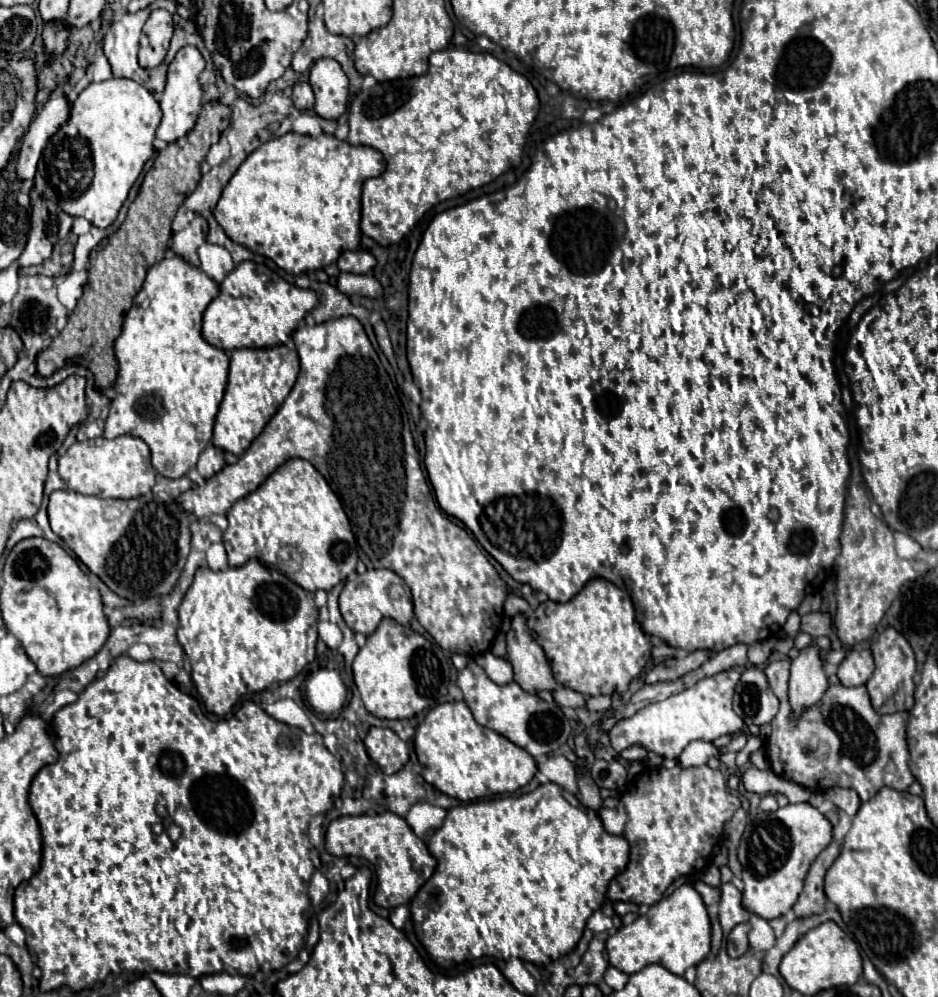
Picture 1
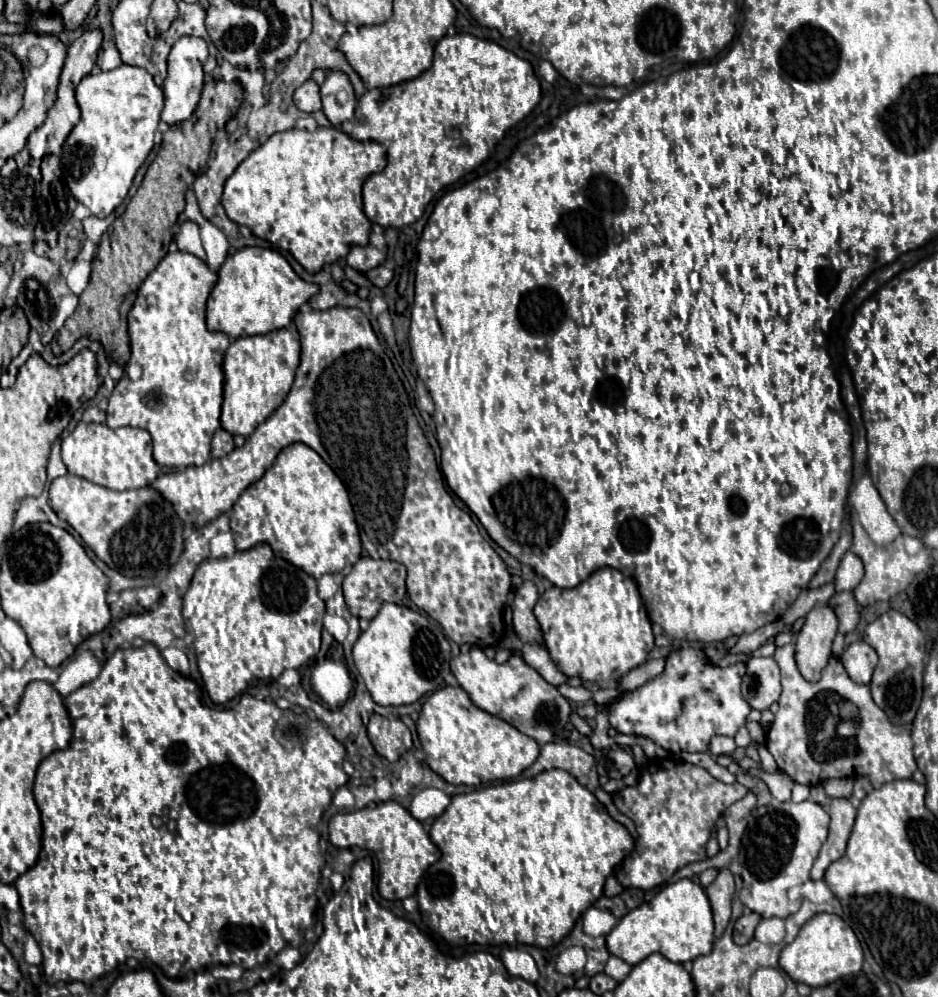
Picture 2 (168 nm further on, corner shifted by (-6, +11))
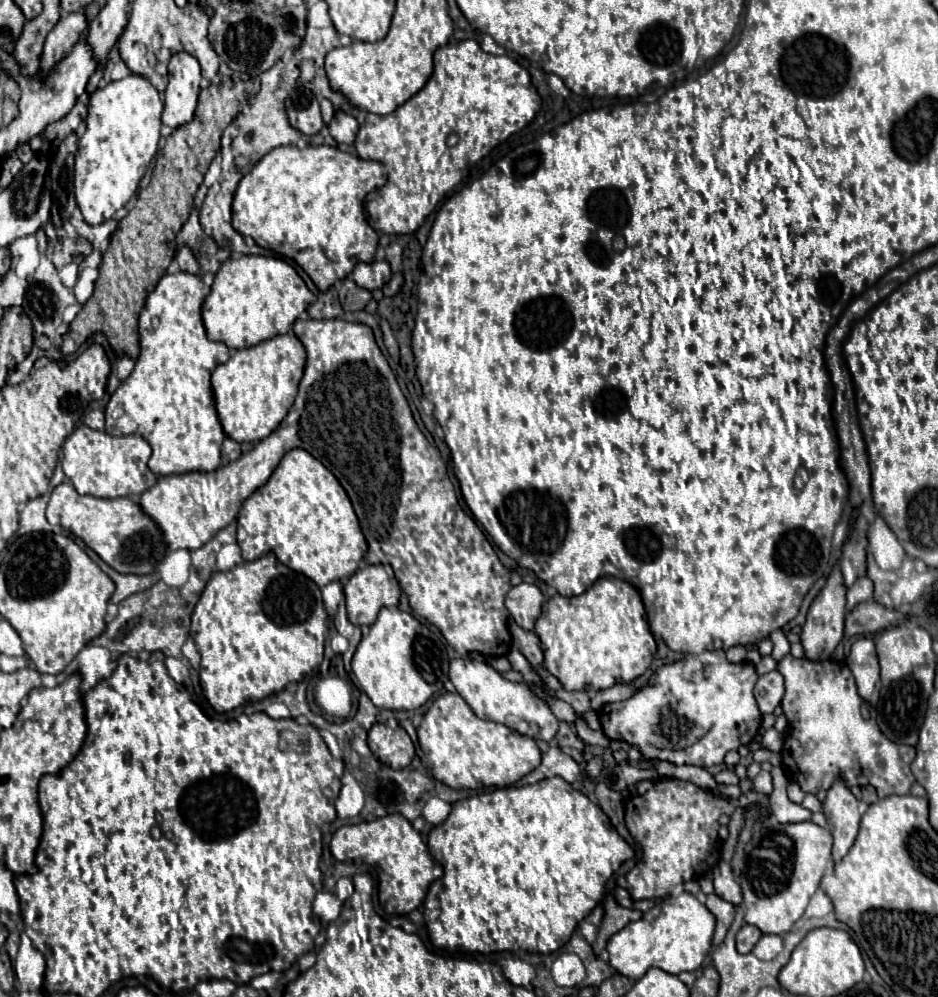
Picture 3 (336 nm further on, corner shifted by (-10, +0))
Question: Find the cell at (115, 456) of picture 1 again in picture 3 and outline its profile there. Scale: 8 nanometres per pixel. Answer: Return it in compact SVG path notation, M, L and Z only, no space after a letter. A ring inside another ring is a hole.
M88 426L76 428L62 446L62 468L78 494L98 498L138 498L144 490L156 484L156 476L148 470L150 444L136 434L110 436Z

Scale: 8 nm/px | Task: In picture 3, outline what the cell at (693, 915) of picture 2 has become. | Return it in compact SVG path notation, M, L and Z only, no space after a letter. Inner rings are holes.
M682 892L676 898L664 899L644 913L642 920L630 922L620 932L610 936L606 944L610 966L630 980L642 978L650 968L660 968L668 974L680 974L684 970L694 972L702 966L712 946L714 924L716 918L712 918L710 910L692 894Z

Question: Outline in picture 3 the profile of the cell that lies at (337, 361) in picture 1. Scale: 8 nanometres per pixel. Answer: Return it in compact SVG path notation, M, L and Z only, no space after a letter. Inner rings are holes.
M314 318L298 319L294 322L292 328L294 328L294 334L298 336L298 340L304 344L306 350L306 366L302 382L300 382L300 390L298 390L298 396L296 396L296 402L294 402L294 406L290 408L288 416L282 420L280 428L276 428L268 438L260 440L250 452L242 454L238 460L234 460L234 462L230 462L230 464L226 464L226 466L220 466L220 468L214 470L214 472L188 472L188 474L174 474L174 476L158 478L158 482L156 482L152 488L148 488L148 490L138 498L138 504L140 504L142 512L158 524L158 528L160 528L160 532L162 532L162 536L164 536L164 544L168 546L168 550L180 550L180 548L196 550L196 548L204 546L218 530L226 528L228 524L232 524L232 522L236 520L236 514L238 514L242 502L270 478L272 470L278 466L278 462L280 462L280 458L284 456L286 450L290 450L290 448L304 448L304 450L308 450L316 460L320 460L320 462L338 478L338 482L344 486L346 494L348 494L350 500L352 500L354 512L356 512L356 516L358 516L358 520L360 520L362 532L364 532L364 536L367 540L367 553L371 554L377 549L381 549L385 557L381 562L374 561L374 563L389 564L392 566L396 580L400 582L402 590L404 590L406 596L408 596L410 608L412 608L418 616L422 616L422 618L426 618L430 624L434 624L434 626L442 632L442 636L446 638L446 642L448 642L460 656L464 656L464 654L468 654L468 652L480 652L480 654L484 654L484 656L506 656L508 650L510 650L510 646L512 646L512 636L510 636L508 626L506 626L506 622L508 622L508 610L506 610L506 606L504 606L504 596L506 596L508 590L512 588L512 584L510 584L510 572L502 566L502 562L498 560L494 548L492 548L490 542L484 538L482 530L480 530L480 528L474 524L474 520L472 520L468 514L464 514L464 510L460 508L458 496L456 496L454 484L452 484L450 478L448 478L444 460L442 460L439 450L426 440L426 436L422 434L422 430L420 430L418 424L414 422L414 416L412 416L410 406L408 406L408 400L404 398L404 394L402 394L402 390L400 390L400 386L398 386L398 382L396 382L396 376L392 374L392 370L390 370L390 366L388 366L388 360L382 356L380 348L376 346L376 340L374 340L372 330L370 330L366 324L354 324L354 322L346 322L346 320L340 318L329 320L316 320Z

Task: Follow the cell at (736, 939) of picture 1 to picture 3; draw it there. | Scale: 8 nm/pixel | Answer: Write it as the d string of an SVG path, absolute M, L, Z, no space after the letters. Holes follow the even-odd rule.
M744 924L744 926L740 928L738 936L736 936L736 950L738 950L740 954L752 952L752 948L754 948L754 944L760 940L760 936L762 936L762 932L756 930L756 926Z

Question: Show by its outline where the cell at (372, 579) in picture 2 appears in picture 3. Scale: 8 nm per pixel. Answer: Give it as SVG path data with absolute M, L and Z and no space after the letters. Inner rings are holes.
M366 566L356 570L344 586L348 620L356 626L374 624L380 608L398 606L400 584L390 566Z

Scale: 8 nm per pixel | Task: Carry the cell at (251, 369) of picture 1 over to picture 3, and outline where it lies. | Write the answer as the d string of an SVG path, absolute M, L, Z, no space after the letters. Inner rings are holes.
M294 332L232 352L230 360L212 372L214 406L226 436L236 442L258 442L272 434L294 404L304 366L306 350Z

